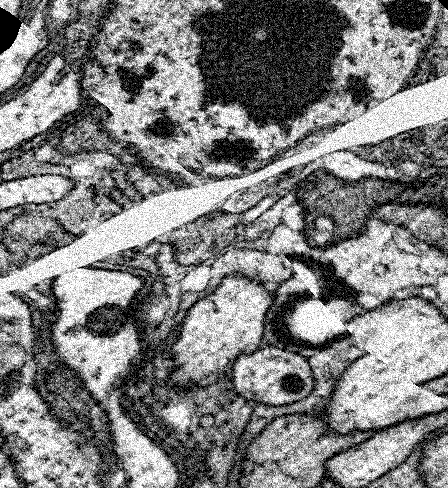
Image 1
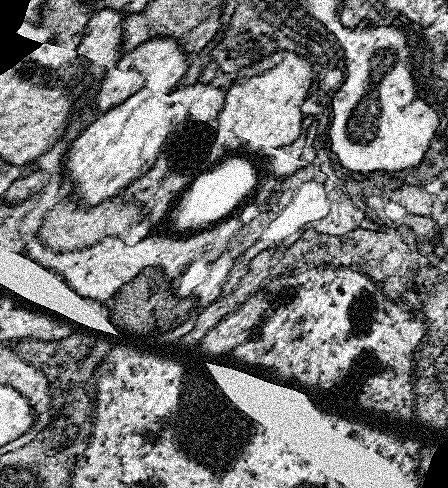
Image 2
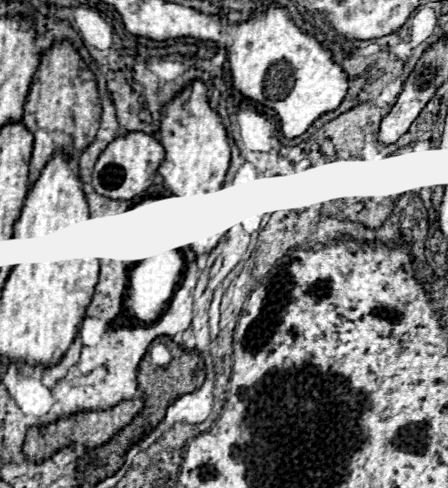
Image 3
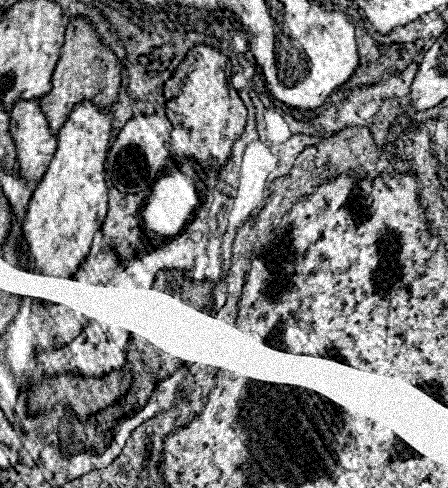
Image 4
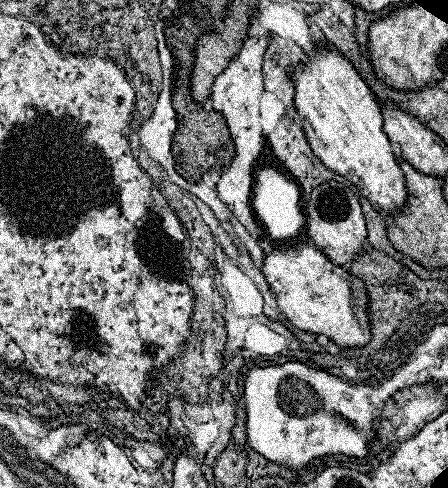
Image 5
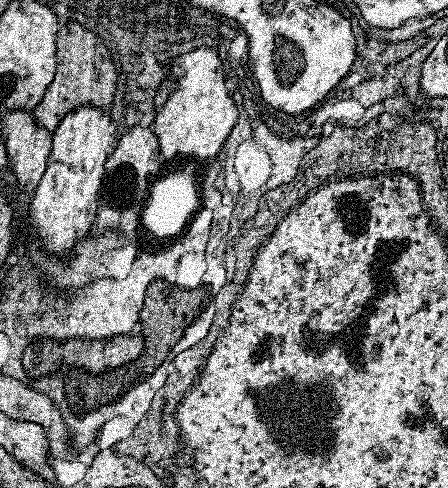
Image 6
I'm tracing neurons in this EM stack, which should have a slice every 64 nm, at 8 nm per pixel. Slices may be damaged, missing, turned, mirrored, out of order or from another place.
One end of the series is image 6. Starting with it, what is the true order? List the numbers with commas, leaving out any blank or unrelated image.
6, 2, 4, 5, 3, 1

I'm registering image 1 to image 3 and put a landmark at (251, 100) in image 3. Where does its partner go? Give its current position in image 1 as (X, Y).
(132, 332)

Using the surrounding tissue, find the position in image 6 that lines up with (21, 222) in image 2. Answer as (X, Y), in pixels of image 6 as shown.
(20, 324)

